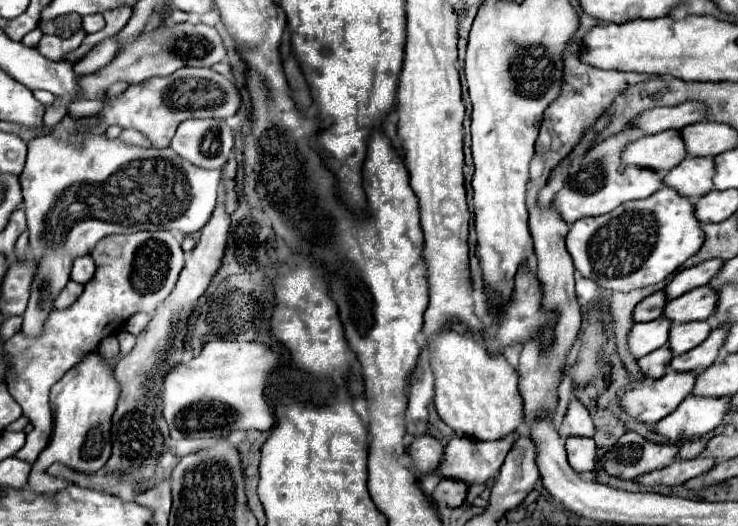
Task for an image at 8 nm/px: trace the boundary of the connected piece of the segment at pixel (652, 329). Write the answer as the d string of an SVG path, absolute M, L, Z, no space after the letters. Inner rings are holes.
M658 318L646 324L634 324L630 330L630 338L628 338L630 352L636 358L642 358L654 352L656 348L666 346L668 336L670 336L670 326L672 322L666 322L666 318Z

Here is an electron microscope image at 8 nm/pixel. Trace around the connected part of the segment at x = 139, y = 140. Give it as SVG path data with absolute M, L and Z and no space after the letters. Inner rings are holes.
M126 128L126 130L122 130L120 138L126 140L128 144L136 144L136 146L142 146L142 148L150 148L150 140L146 136L142 136L142 132L138 132L138 130Z

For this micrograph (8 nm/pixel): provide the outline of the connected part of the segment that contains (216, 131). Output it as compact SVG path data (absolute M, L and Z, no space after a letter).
M218 118L182 122L170 144L178 156L202 168L220 168L226 164L232 146L232 130Z

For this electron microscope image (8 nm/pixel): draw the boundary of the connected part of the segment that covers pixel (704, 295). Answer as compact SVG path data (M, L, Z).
M698 286L668 302L664 316L672 322L708 320L718 304L718 292L712 286Z

